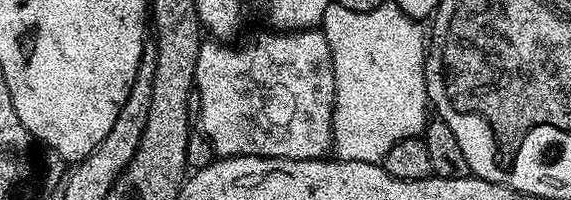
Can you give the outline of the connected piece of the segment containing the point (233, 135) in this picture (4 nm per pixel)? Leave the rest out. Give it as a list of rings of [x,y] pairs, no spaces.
[[[266,30],[255,40],[233,48],[233,43],[223,42],[218,38],[203,39],[196,66],[194,67],[194,86],[196,89],[197,115],[200,114],[200,130],[210,140],[215,153],[223,156],[267,156],[268,158],[284,158],[285,160],[320,160],[331,151],[334,131],[332,118],[334,117],[334,67],[332,66],[332,50],[326,41],[326,35],[321,30]]]

